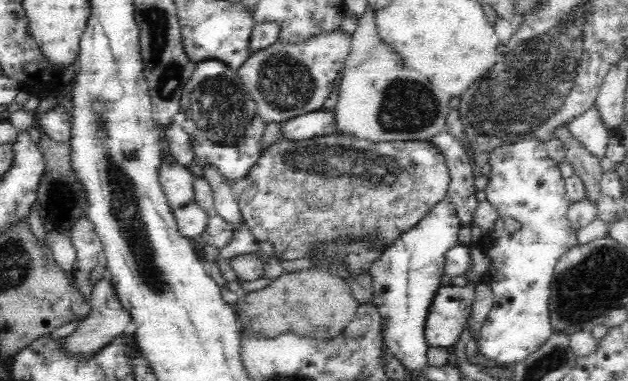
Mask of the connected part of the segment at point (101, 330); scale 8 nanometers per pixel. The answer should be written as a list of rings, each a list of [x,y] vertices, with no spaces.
[[[108,272],[105,273],[105,277],[102,280],[94,284],[89,303],[91,306],[90,312],[88,316],[80,321],[78,330],[60,341],[61,350],[65,354],[80,355],[81,358],[88,359],[95,354],[95,351],[99,351],[102,346],[106,346],[112,340],[122,337],[124,330],[132,322],[130,313],[119,301],[111,281],[111,275]]]

